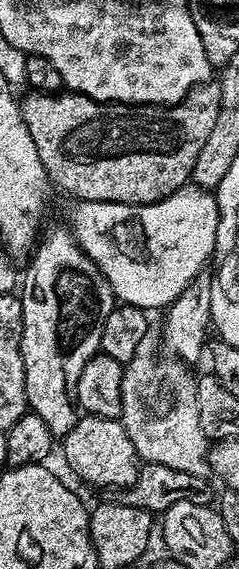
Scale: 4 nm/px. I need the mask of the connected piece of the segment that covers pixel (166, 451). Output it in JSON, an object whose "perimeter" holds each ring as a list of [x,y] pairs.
{"perimeter":[[[148,333],[140,349],[125,364],[120,387],[122,424],[139,460],[168,465],[180,473],[205,476],[210,471],[208,440],[200,429],[200,409],[196,405],[198,379],[181,359],[158,356],[159,340]]]}

